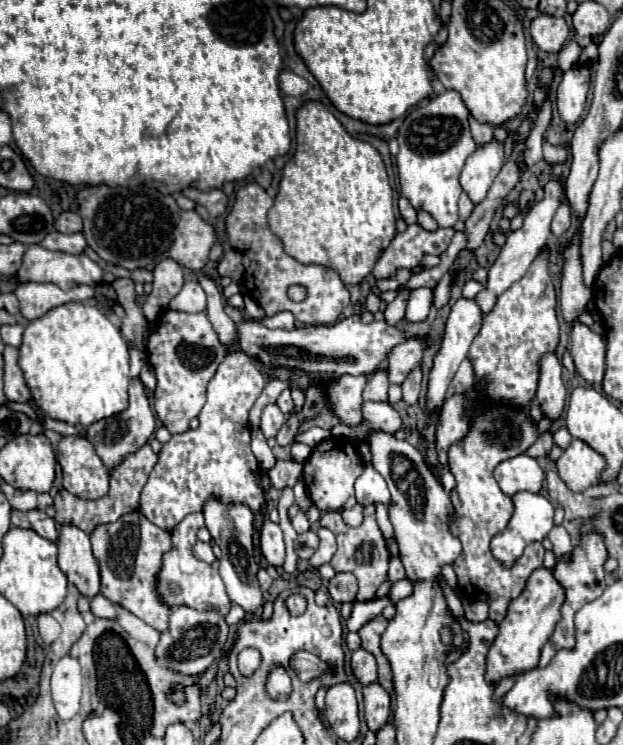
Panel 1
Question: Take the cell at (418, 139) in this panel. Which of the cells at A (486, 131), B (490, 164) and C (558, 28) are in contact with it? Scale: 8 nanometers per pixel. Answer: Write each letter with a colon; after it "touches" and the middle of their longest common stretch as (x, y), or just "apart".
A: touches (470, 131)
B: touches (462, 169)
C: apart

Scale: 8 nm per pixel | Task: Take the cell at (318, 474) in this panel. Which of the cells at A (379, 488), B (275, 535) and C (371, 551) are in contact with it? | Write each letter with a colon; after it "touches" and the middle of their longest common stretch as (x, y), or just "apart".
A: touches (357, 478)
B: apart
C: touches (331, 510)

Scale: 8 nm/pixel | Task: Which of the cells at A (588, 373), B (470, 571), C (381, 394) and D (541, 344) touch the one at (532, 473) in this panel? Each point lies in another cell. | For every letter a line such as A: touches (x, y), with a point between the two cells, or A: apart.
A: apart
B: touches (495, 478)
C: apart
D: apart

